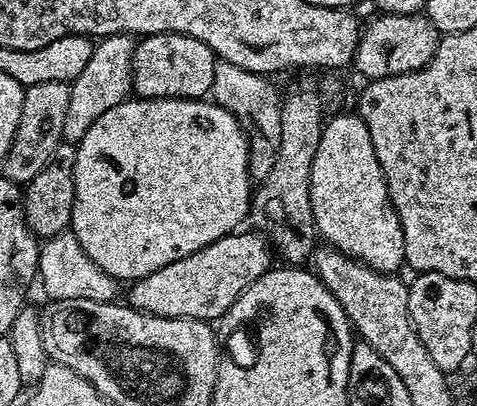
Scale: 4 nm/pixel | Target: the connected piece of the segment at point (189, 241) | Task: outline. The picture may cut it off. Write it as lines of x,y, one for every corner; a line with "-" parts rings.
128,97
120,105
112,105
108,113
96,117
92,121
92,129
84,133
84,137
76,145
76,169
74,170
74,204
69,230
74,232
76,241
80,241
80,249
104,269
116,281
133,281
148,277
148,273
156,273
156,269
164,269
164,265
172,265
172,261
180,261
180,257
188,257
216,241
241,228
250,214
252,180
250,178
250,143
246,140
244,129
238,119
228,109
213,101
201,99
140,99

